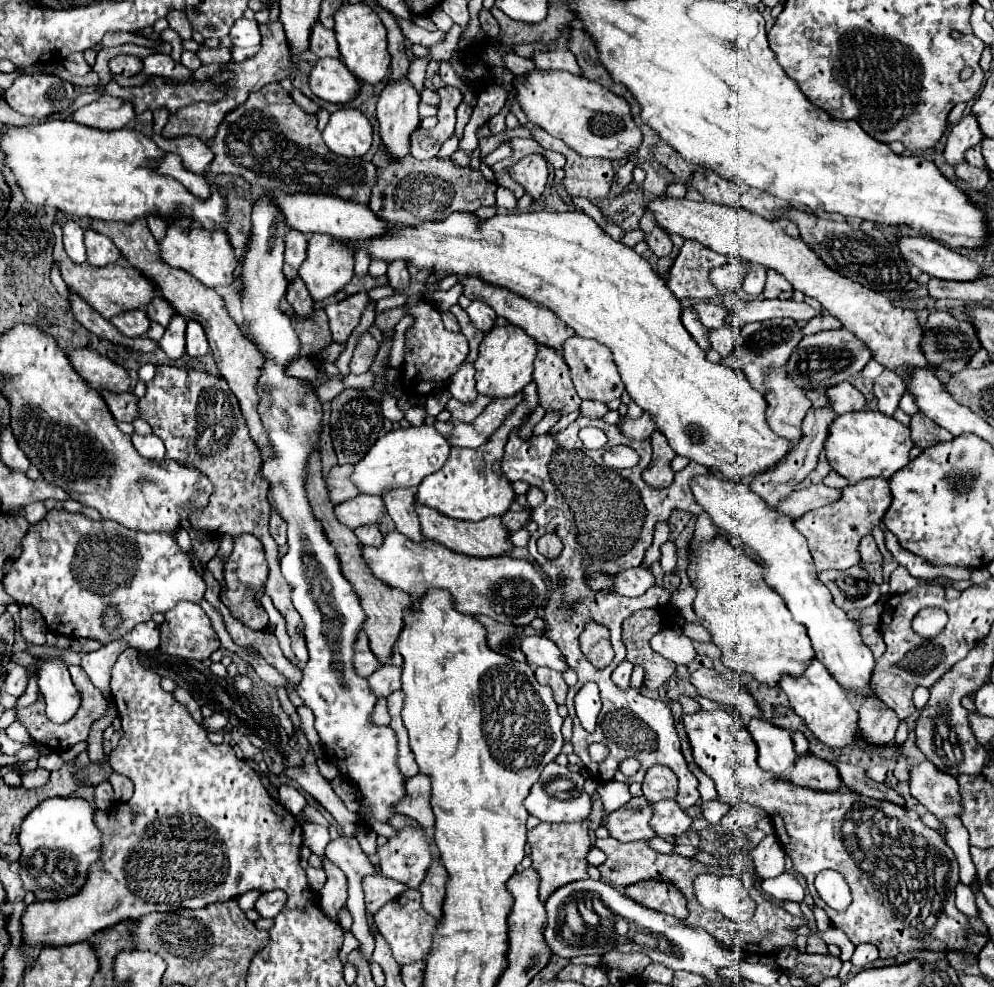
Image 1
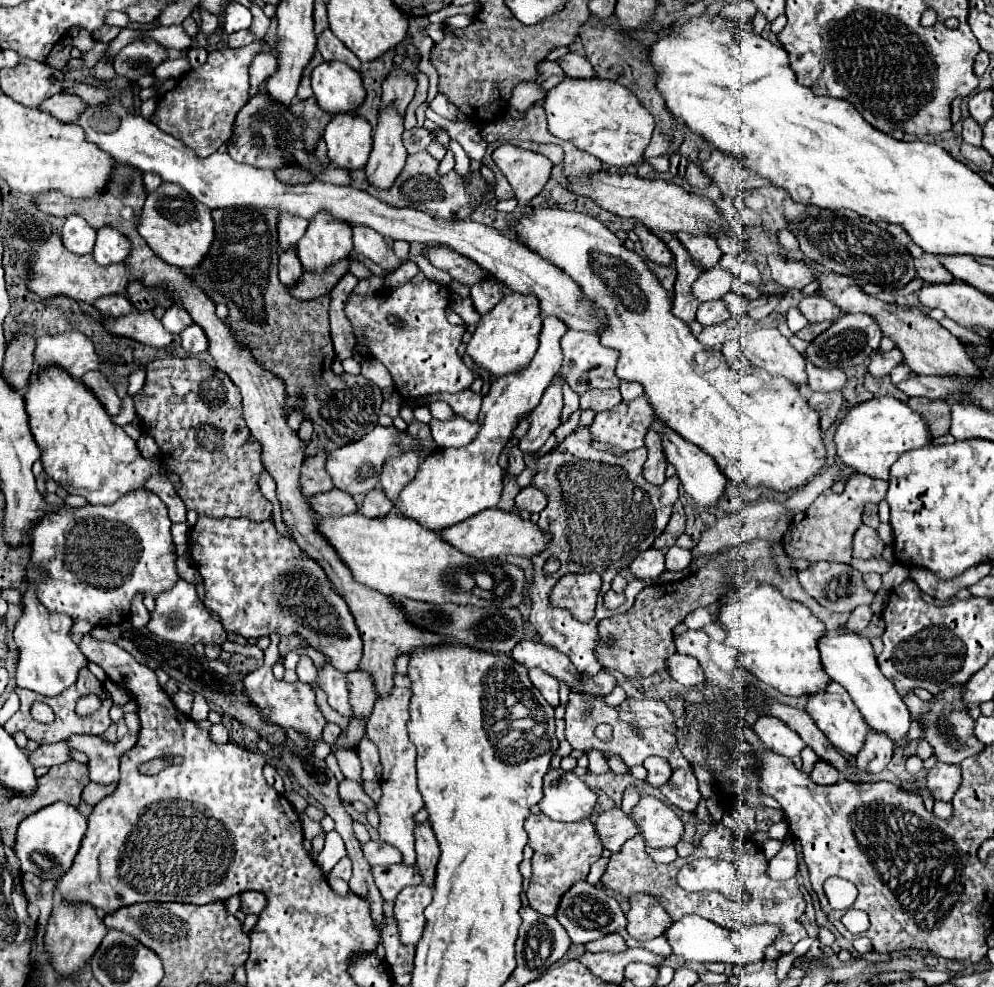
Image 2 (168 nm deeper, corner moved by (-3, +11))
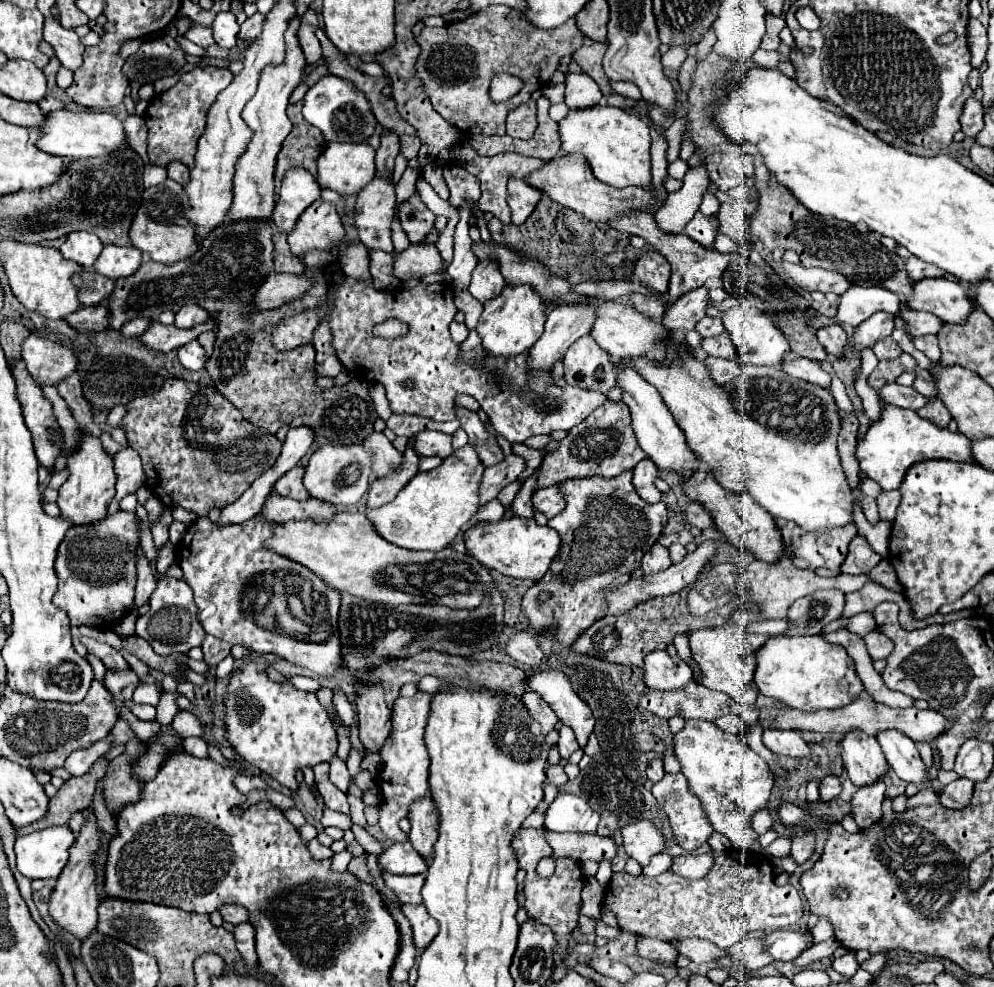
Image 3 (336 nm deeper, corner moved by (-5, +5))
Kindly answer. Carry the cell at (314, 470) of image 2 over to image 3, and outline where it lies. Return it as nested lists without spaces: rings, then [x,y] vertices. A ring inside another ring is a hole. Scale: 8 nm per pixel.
[[[295,466],[291,468],[287,474],[283,474],[279,478],[279,482],[275,484],[275,490],[279,496],[287,496],[293,500],[307,500],[309,492],[303,486],[303,476],[305,476],[305,468],[303,466]]]

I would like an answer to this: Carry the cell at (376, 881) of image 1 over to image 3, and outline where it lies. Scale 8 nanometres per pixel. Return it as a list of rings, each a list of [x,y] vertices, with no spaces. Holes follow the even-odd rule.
[[[383,874],[383,882],[389,890],[395,892],[401,904],[419,904],[421,902],[421,886],[425,882],[423,874],[411,874],[411,876],[397,876],[397,874]]]

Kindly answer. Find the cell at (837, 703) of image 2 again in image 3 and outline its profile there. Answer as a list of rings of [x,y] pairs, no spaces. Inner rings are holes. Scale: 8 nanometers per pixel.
[[[847,730],[841,736],[839,746],[845,770],[855,786],[865,786],[867,782],[885,776],[887,760],[879,750],[875,736],[869,736],[863,730]]]

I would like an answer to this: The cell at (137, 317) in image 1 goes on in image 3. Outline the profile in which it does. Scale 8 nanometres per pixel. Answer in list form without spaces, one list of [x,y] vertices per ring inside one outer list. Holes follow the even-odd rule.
[[[101,304],[97,306],[83,306],[75,314],[69,314],[65,318],[71,326],[77,330],[107,330],[109,328],[109,310]]]

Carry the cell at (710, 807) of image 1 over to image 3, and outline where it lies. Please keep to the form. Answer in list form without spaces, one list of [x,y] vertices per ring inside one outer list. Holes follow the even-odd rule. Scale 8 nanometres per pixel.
[[[713,832],[711,838],[709,838],[707,842],[709,842],[709,846],[711,846],[713,850],[725,850],[725,848],[731,848],[729,838],[727,838],[725,834],[721,834],[721,832]]]

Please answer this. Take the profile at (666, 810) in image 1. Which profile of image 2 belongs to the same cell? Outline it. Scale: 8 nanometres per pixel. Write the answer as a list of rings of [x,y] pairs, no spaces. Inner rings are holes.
[[[643,796],[631,810],[631,818],[647,848],[669,848],[683,836],[683,822],[679,816],[653,796]]]

